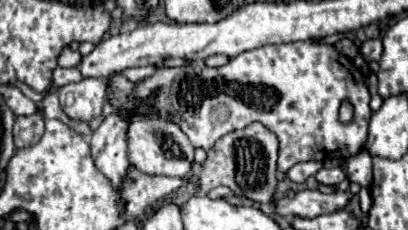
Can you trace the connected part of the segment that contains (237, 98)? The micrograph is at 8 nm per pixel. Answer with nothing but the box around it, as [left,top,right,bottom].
[90,39,372,185]

